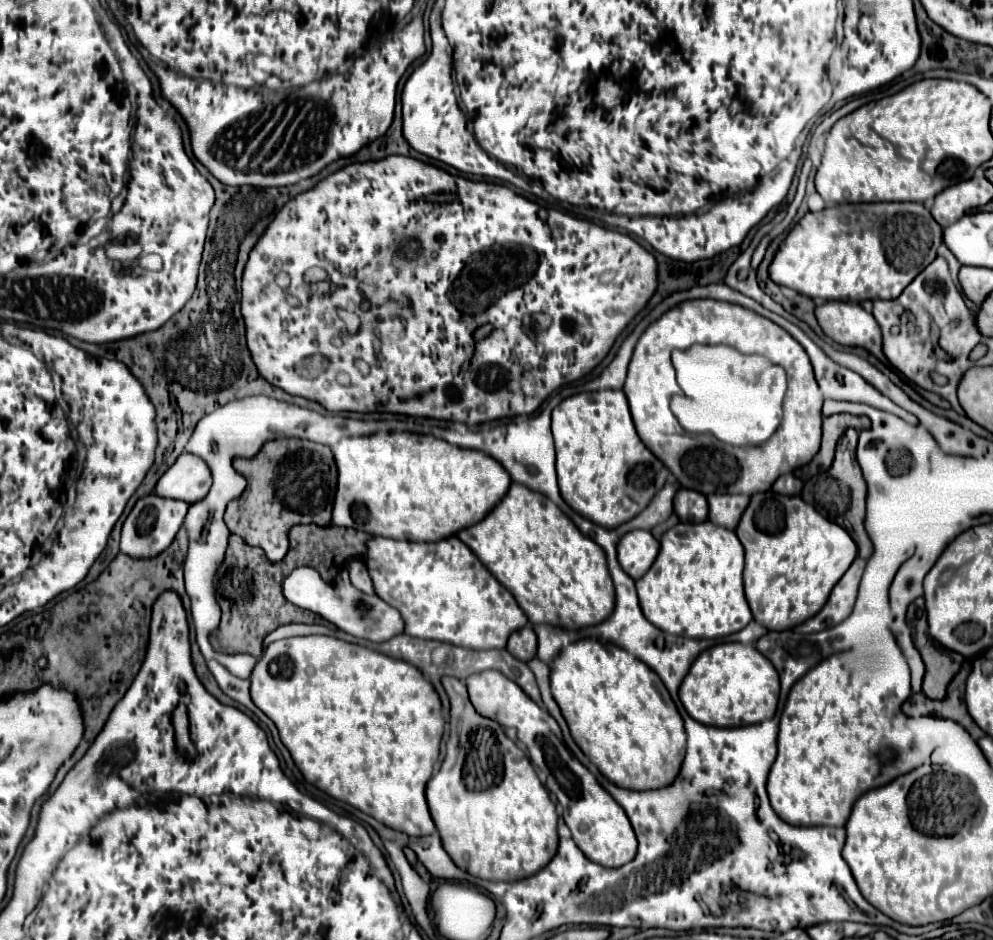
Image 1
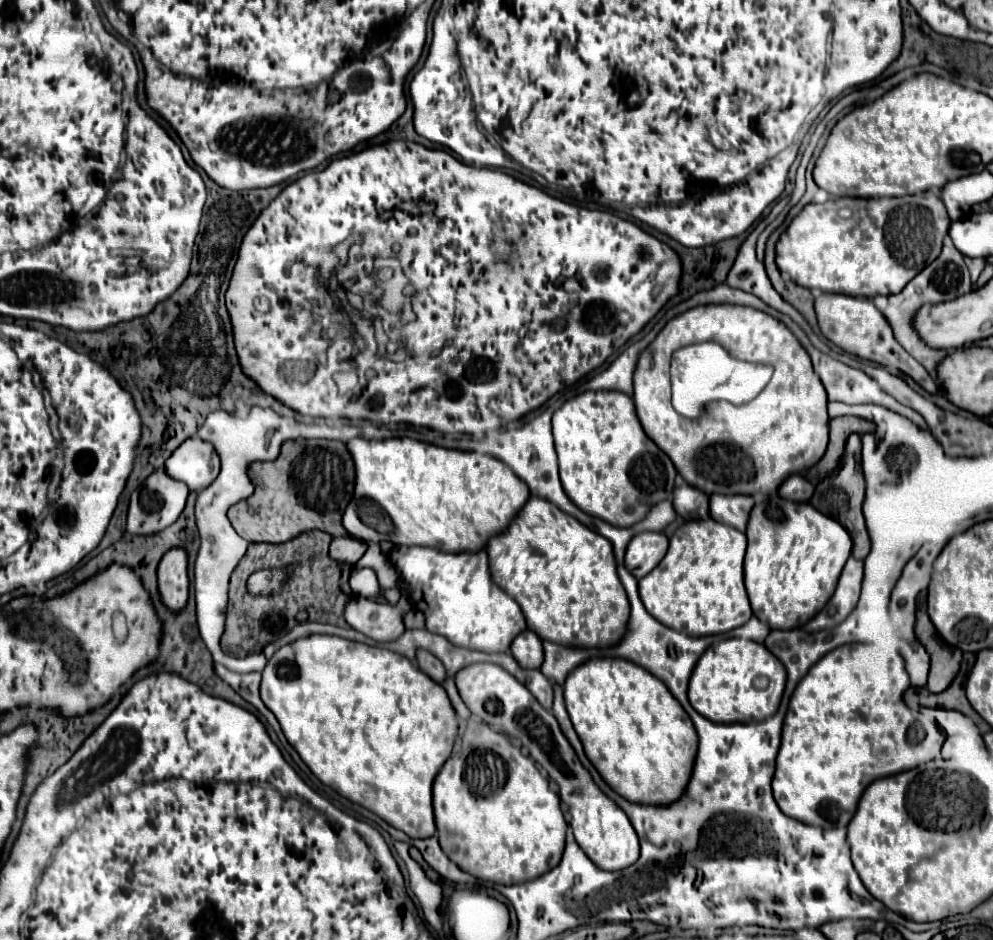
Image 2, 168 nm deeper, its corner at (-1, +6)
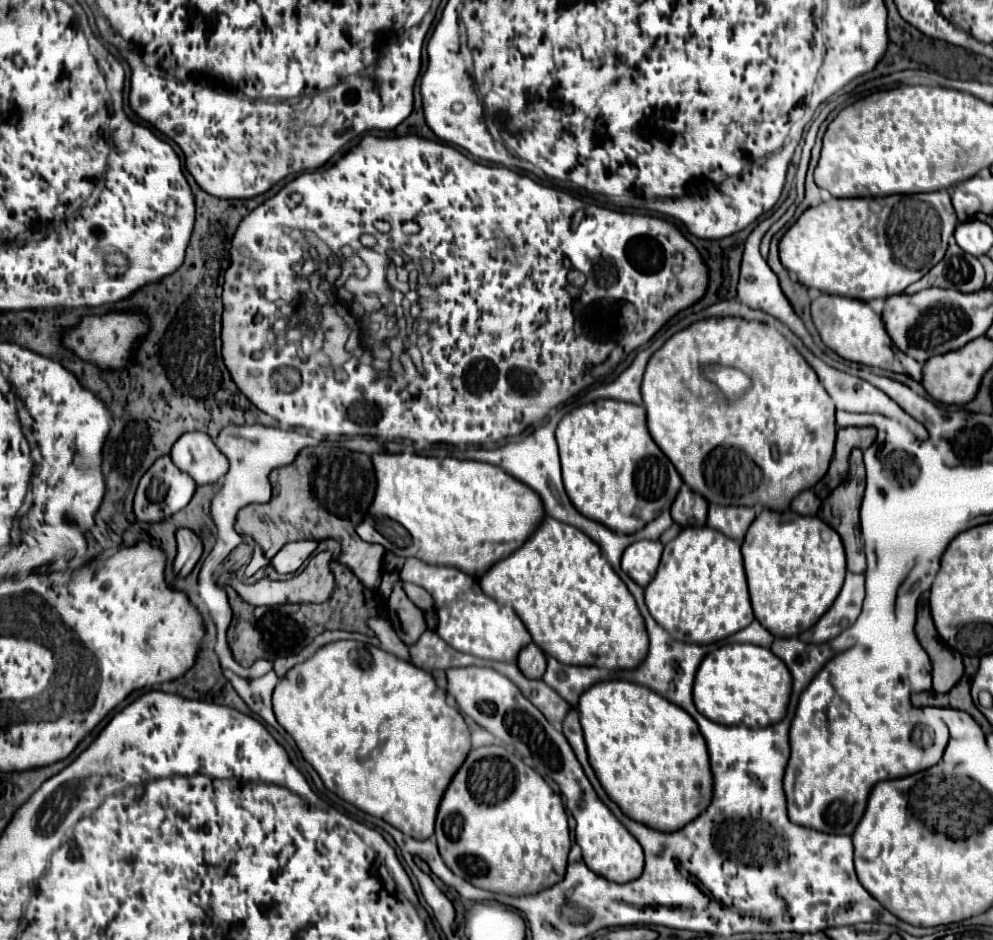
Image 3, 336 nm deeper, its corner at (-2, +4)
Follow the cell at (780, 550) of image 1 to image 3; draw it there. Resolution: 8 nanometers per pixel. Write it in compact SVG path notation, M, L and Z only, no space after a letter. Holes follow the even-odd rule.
M762 510L746 532L742 556L754 616L776 638L798 636L814 626L844 584L846 556L842 540L816 516L800 516L792 510Z

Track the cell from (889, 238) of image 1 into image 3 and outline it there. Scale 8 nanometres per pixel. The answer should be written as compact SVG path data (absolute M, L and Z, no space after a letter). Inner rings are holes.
M946 190L878 198L832 198L830 202L804 210L804 214L790 226L780 240L780 260L784 268L794 272L798 282L808 288L818 288L828 294L856 298L862 302L872 298L888 298L892 294L902 294L944 258L956 224L958 220Z

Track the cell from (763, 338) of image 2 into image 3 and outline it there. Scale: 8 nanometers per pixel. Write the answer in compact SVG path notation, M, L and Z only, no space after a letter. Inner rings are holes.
M708 318L674 334L650 358L642 382L642 398L654 442L670 458L688 488L702 494L710 504L750 508L760 504L768 510L784 512L798 492L810 490L824 478L834 454L836 420L832 398L798 350L772 326L762 322ZM714 364L744 370L752 382L750 390L738 400L728 400L722 390L702 374L702 366ZM772 446L778 448L778 460L772 458Z

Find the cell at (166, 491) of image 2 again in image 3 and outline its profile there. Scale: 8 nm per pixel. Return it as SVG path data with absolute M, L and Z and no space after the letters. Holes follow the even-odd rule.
M166 454L162 458L158 458L154 462L154 466L150 466L150 470L142 476L142 480L138 484L136 498L134 498L136 518L142 520L142 522L158 522L158 520L164 520L164 518L172 516L174 512L182 510L190 502L194 490L196 490L196 482L186 472L178 470L178 466L174 466L172 458Z

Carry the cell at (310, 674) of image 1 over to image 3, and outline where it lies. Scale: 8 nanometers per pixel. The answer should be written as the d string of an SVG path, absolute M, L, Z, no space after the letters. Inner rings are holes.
M340 640L340 642L332 642L326 644L324 648L320 648L310 660L306 660L304 664L298 664L296 668L292 668L276 686L274 690L274 714L278 718L278 722L284 726L284 730L296 740L298 748L302 750L304 758L312 764L312 768L320 774L324 786L334 792L336 796L340 796L342 800L354 804L356 808L382 818L384 822L392 824L394 828L398 828L400 832L418 838L418 840L426 840L434 834L434 820L436 820L436 812L442 800L442 794L446 792L446 786L450 784L450 778L454 778L454 774L458 772L458 766L462 766L462 762L466 760L466 754L470 752L470 730L462 718L462 714L446 704L446 692L438 690L434 678L430 672L416 668L412 662L400 660L394 654L388 654L376 646L364 644L364 642L354 642L354 640Z

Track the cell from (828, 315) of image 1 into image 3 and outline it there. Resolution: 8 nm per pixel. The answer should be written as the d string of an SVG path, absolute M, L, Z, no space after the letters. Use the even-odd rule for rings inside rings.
M822 294L820 298L816 298L812 302L812 320L816 330L822 336L822 342L836 352L840 358L850 360L850 362L858 362L858 364L866 364L866 366L874 366L874 368L882 368L888 372L904 372L910 378L918 380L922 378L922 366L912 360L910 356L902 354L890 340L890 336L884 330L882 318L862 300L850 300L844 296L830 296L830 294Z

